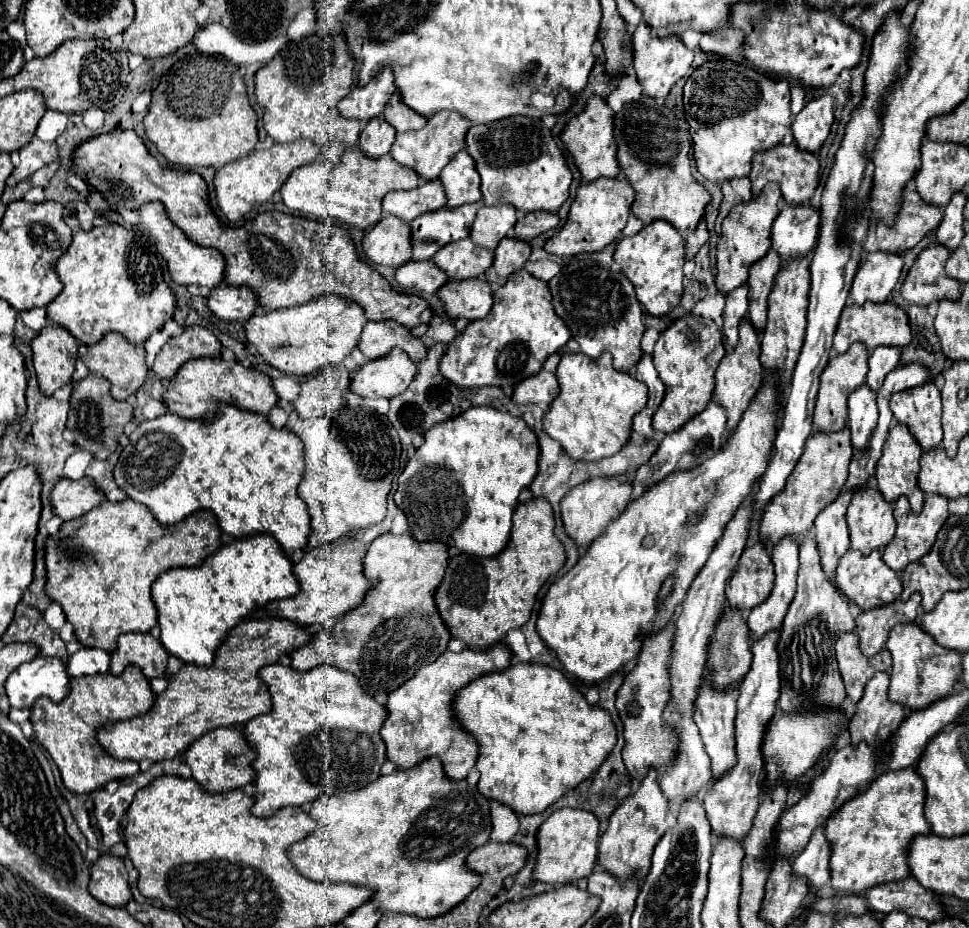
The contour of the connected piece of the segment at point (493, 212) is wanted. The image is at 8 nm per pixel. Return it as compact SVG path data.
M484 205L472 223L470 241L486 249L496 249L500 239L504 239L514 225L516 225L516 209L512 205L496 205L496 207Z

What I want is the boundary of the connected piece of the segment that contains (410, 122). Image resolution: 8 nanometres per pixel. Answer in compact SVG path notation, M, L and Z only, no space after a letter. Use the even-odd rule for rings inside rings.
M398 91L394 93L394 97L390 97L390 101L384 109L384 119L398 133L416 131L416 129L422 129L426 125L426 117L414 113L414 109L410 109L408 105L402 105L402 97L398 97Z

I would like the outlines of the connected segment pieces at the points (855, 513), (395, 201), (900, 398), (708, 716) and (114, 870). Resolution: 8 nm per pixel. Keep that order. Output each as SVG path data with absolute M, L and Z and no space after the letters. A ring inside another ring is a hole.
M864 485L854 491L846 521L850 529L850 545L852 549L862 551L862 555L882 549L896 533L892 505L886 503L882 493L872 485Z
M440 179L426 181L410 191L390 191L382 201L386 213L400 217L406 223L414 221L422 213L438 211L442 207L446 207L446 193Z
M932 381L894 393L890 399L890 409L894 411L894 417L910 429L912 437L924 451L940 445L942 403L940 391Z
M706 683L700 689L700 695L694 703L694 721L700 729L700 737L704 741L704 749L710 757L710 769L714 773L714 781L734 765L734 717L736 717L736 699L738 687L728 689L726 693L714 693Z
M110 851L98 857L90 867L90 893L112 907L124 907L132 899L122 857L112 855Z

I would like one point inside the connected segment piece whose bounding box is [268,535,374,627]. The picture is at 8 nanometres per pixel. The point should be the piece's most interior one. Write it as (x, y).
(332, 578)

